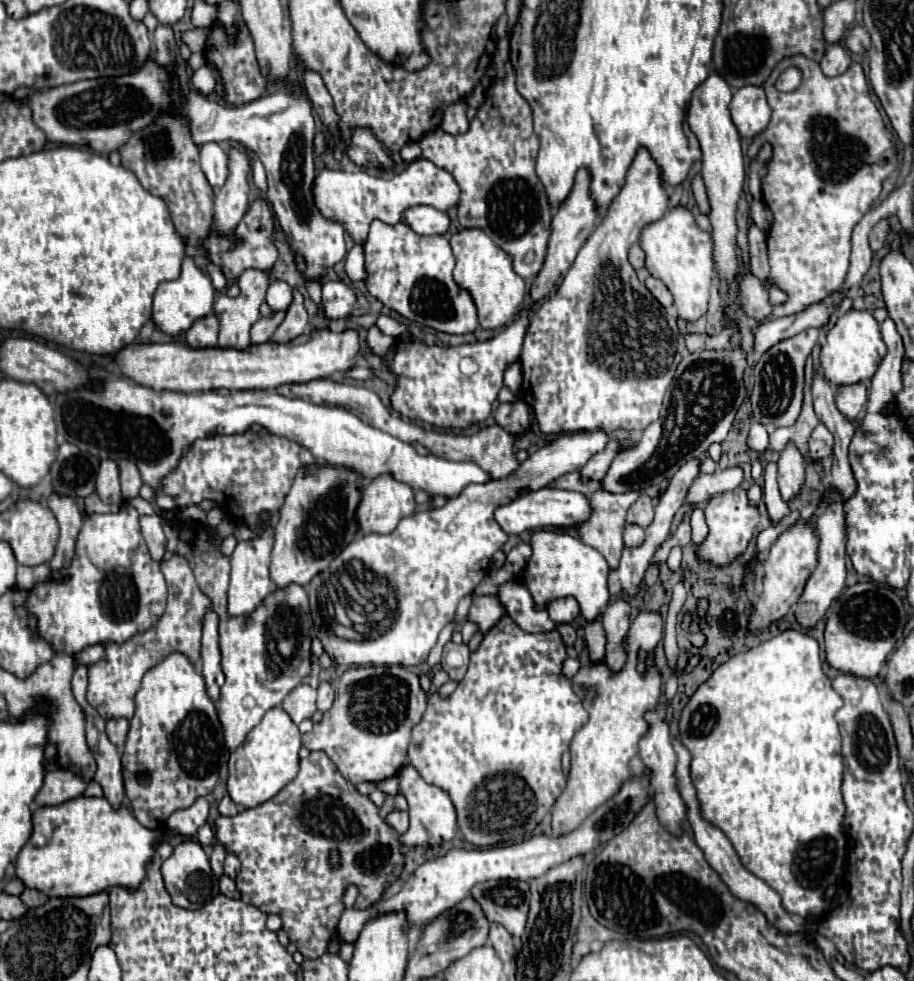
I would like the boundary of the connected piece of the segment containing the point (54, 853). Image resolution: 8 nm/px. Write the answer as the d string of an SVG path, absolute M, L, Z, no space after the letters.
M84 795L54 807L40 807L34 811L32 821L34 821L32 837L22 847L16 859L16 877L24 883L24 887L42 891L48 897L84 897L84 895L106 891L116 885L130 887L130 889L138 887L138 883L142 883L142 879L146 877L146 865L154 855L154 847L152 847L154 839L158 835L166 839L172 833L172 831L146 829L134 819L128 807L112 809L112 805L104 797L96 799Z

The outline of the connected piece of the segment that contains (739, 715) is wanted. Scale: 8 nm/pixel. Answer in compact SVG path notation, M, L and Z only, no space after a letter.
M786 629L786 631L778 633L776 637L762 641L758 647L748 649L746 653L734 655L724 665L720 665L710 675L710 679L706 683L702 683L698 687L698 691L690 697L690 701L684 707L682 717L680 717L678 737L684 743L684 747L692 753L690 771L692 771L694 787L698 791L698 801L700 801L704 819L724 831L724 835L732 841L734 849L738 851L744 867L750 873L754 873L756 877L760 877L762 881L766 881L774 891L780 893L782 905L786 907L786 911L796 913L800 917L818 915L824 911L822 895L834 883L836 871L844 869L844 857L842 857L842 855L846 855L846 837L844 837L844 827L842 827L844 813L846 813L846 805L842 799L844 763L842 763L842 749L840 749L840 731L838 731L838 723L834 719L834 715L840 707L842 707L842 697L834 691L832 679L822 669L818 641L802 631Z

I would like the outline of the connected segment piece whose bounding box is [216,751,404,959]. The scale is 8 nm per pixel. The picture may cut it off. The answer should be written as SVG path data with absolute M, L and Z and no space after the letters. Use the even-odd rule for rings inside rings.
M312 751L306 759L302 759L296 779L274 799L254 809L244 809L234 817L218 817L216 837L228 853L234 853L242 861L242 869L236 877L236 887L242 895L240 899L258 907L262 913L280 915L288 939L306 959L318 959L326 953L344 911L342 895L348 883L354 883L360 889L354 909L366 909L380 899L384 887L392 883L404 867L398 833L384 823L372 801L366 795L360 795L322 751ZM334 847L342 855L342 865L338 869L330 869L328 865L328 853Z

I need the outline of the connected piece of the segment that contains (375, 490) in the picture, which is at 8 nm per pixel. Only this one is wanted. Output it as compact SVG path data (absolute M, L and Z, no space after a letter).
M382 475L362 489L362 499L356 509L358 529L364 535L392 533L398 521L410 517L414 509L414 491L390 475Z

